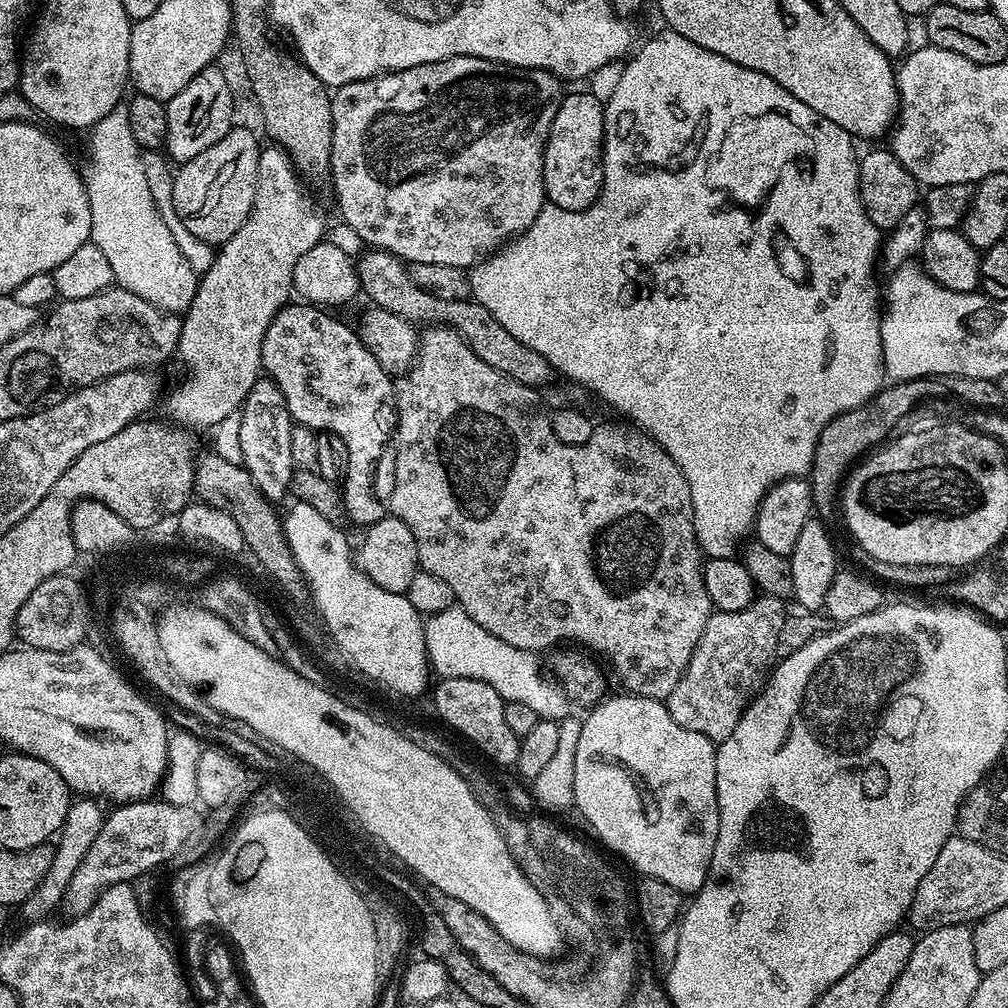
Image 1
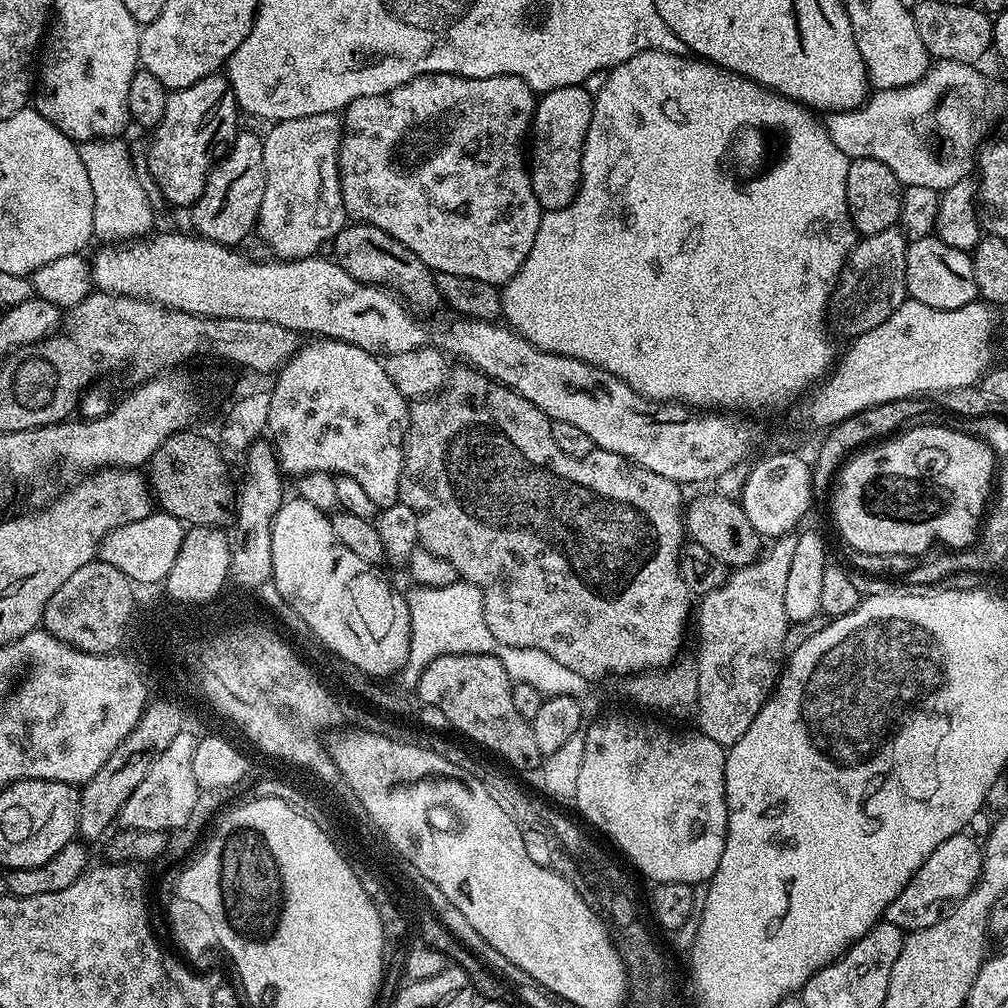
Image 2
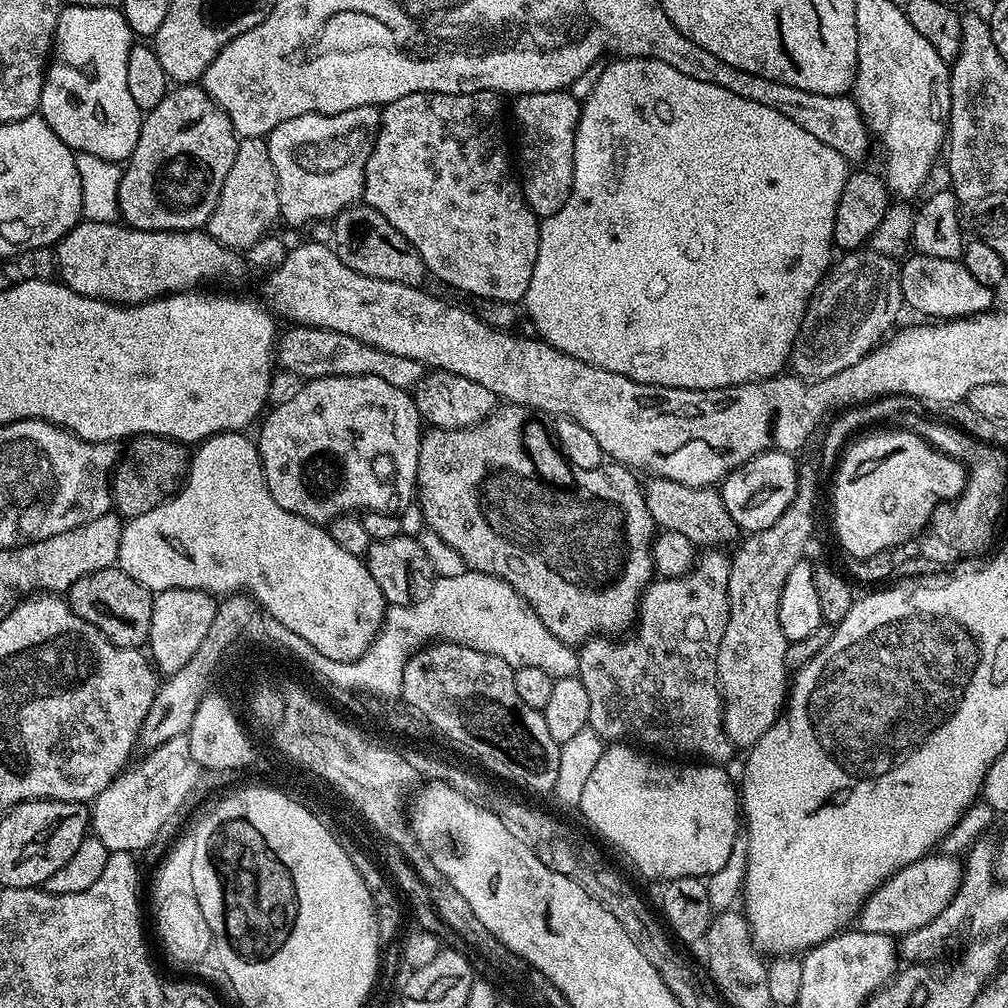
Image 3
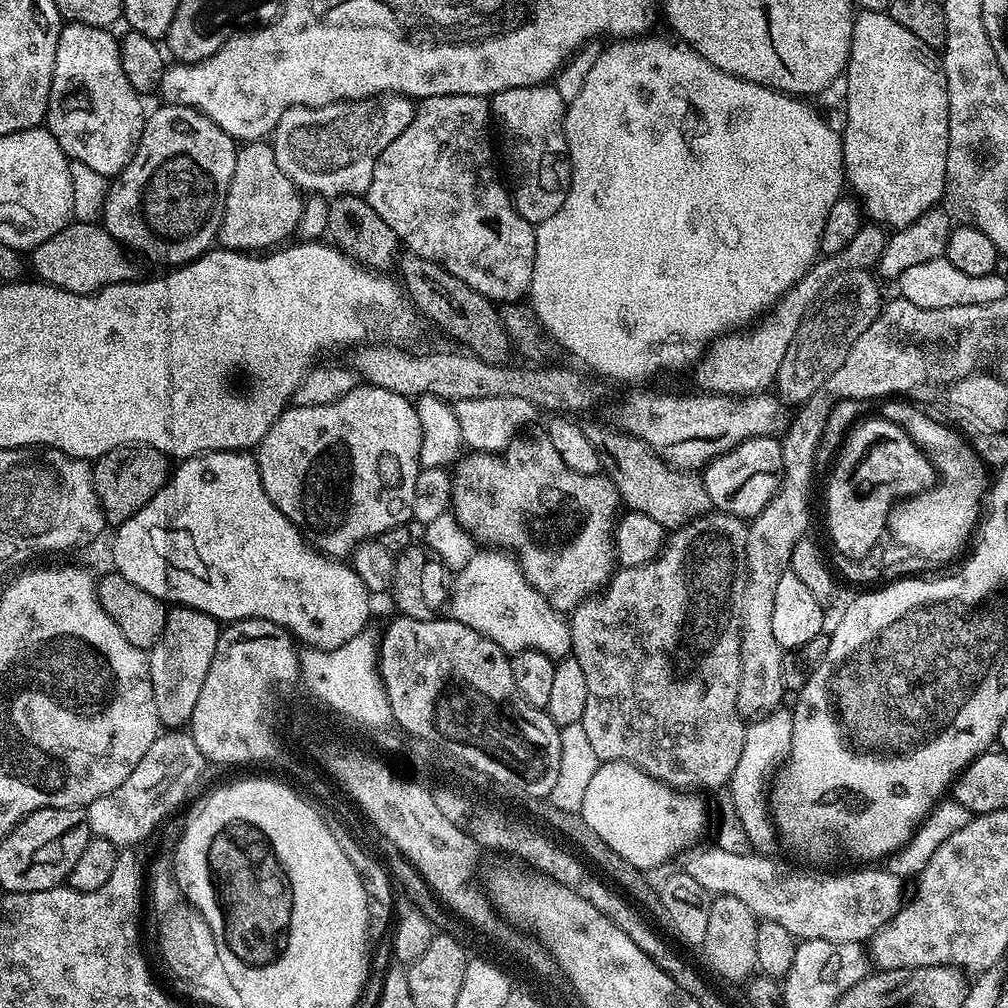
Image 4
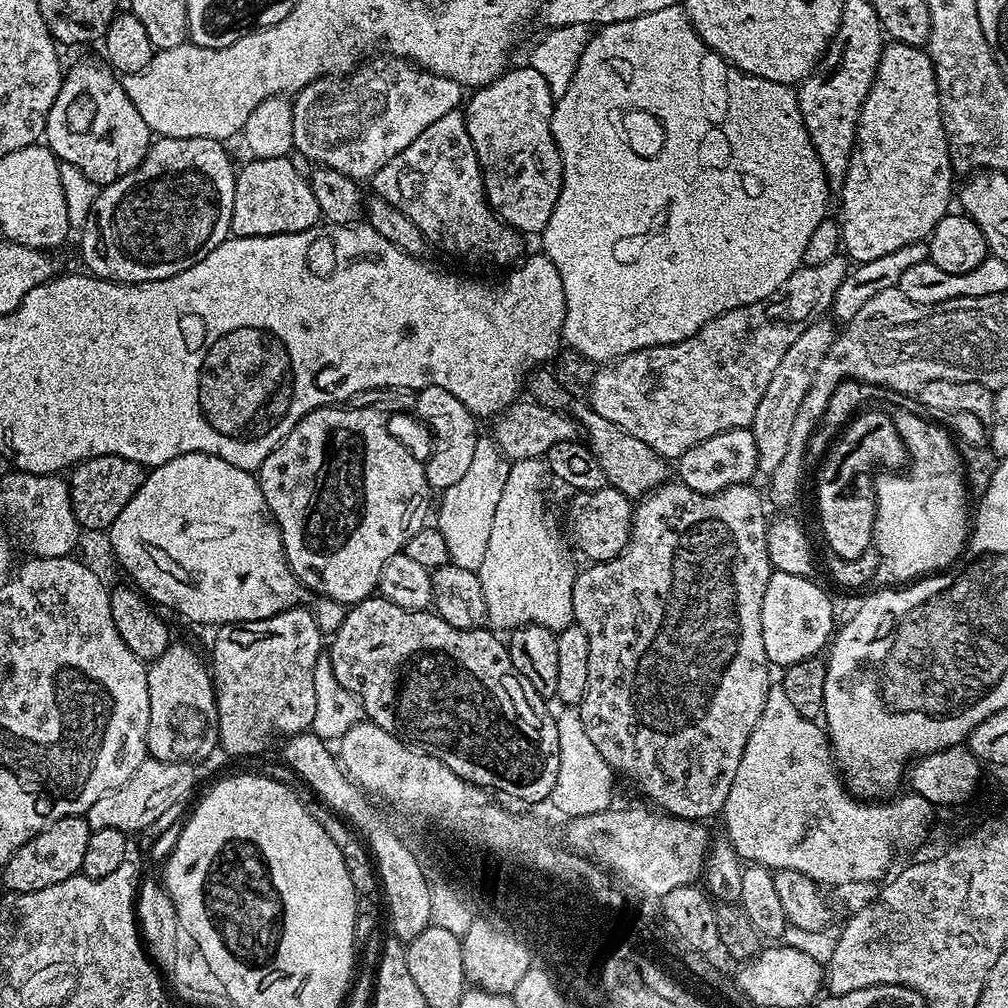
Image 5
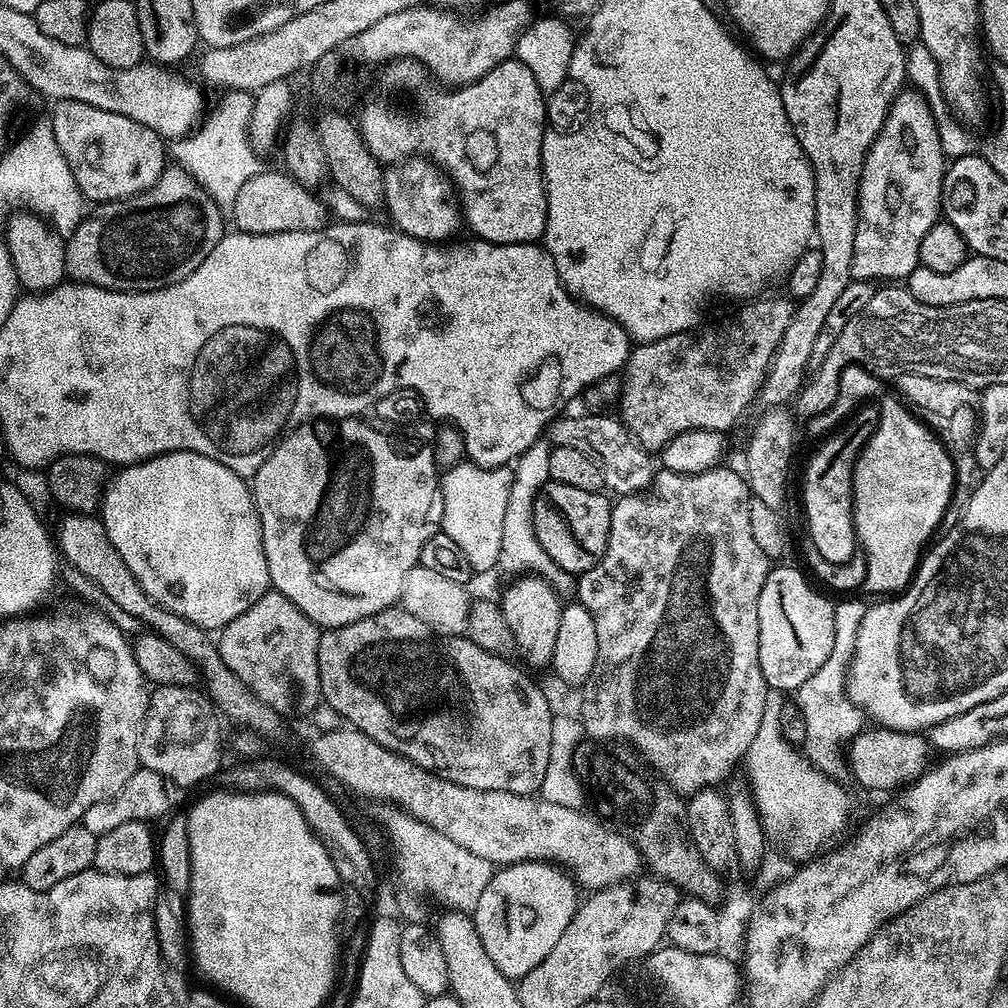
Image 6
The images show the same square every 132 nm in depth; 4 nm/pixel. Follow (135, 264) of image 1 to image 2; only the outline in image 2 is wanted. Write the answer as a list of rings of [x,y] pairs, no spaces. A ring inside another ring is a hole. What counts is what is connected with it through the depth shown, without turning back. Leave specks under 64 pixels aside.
[[[103,137],[81,141],[77,148],[94,193],[93,235],[108,244],[130,242],[149,235],[156,212],[134,173],[127,143],[119,137]]]

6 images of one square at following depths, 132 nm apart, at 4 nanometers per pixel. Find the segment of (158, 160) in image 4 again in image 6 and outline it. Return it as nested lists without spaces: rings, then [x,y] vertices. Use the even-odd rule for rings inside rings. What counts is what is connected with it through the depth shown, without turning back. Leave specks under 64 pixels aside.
[[[181,166],[165,167],[164,172],[145,192],[134,194],[125,200],[111,200],[92,209],[81,220],[71,236],[67,237],[65,273],[73,281],[109,288],[115,292],[149,292],[182,282],[218,246],[226,234],[226,216],[211,194],[196,177]]]

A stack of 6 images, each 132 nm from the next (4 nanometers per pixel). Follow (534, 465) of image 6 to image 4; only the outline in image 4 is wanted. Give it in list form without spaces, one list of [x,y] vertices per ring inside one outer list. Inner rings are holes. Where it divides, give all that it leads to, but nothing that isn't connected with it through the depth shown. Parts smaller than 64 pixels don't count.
[[[477,550],[463,570],[455,573],[450,592],[451,619],[478,630],[509,654],[540,651],[551,658],[563,658],[572,651],[572,626],[524,577],[519,559],[504,550]]]

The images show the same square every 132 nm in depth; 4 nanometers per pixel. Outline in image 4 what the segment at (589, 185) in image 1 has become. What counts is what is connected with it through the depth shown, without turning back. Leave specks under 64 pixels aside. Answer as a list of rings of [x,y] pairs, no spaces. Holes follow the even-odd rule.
[[[545,82],[535,84],[534,86],[522,86],[514,90],[502,90],[496,92],[490,97],[490,116],[500,127],[500,136],[504,139],[504,160],[508,163],[508,176],[512,179],[510,183],[510,195],[512,197],[512,207],[518,210],[518,214],[522,214],[522,218],[526,218],[533,226],[546,222],[546,218],[554,218],[554,214],[558,214],[558,210],[562,210],[562,202],[566,202],[566,194],[570,190],[570,182],[572,181],[572,163],[568,157],[568,139],[564,133],[564,114],[566,111],[566,101],[562,98],[562,94],[558,94],[558,90],[551,83]]]

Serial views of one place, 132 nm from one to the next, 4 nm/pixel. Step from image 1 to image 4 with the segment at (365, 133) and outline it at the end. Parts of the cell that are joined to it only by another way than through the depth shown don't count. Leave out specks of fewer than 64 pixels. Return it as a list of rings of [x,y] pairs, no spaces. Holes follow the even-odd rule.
[[[483,96],[423,97],[410,126],[378,154],[366,199],[407,251],[438,262],[488,300],[510,304],[523,301],[532,287],[536,229],[512,207],[509,189],[500,185],[495,170],[484,168],[492,156],[488,124],[490,128],[490,104]]]

